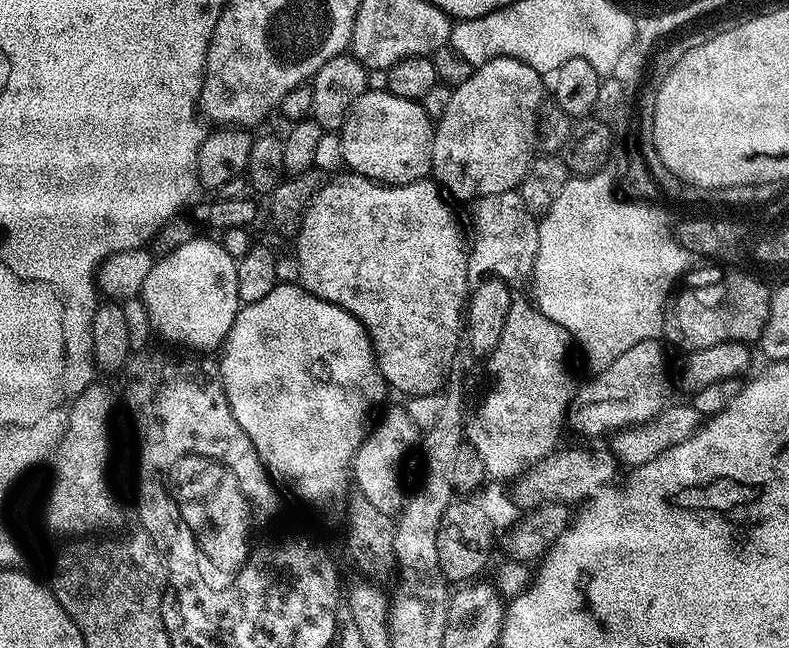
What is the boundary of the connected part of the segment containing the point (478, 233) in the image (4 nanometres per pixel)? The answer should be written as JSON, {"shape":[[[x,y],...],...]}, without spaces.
{"shape":[[[519,191],[481,196],[479,200],[475,201],[474,208],[476,208],[476,217],[472,220],[470,247],[467,249],[469,273],[484,272],[482,274],[485,277],[496,277],[505,282],[524,279],[527,281],[531,277],[532,269],[536,266],[540,225],[537,217],[524,204],[524,199],[520,196]]]}

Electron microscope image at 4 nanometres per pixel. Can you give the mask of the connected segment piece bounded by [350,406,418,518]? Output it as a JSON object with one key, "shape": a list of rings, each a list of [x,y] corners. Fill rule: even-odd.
{"shape":[[[407,407],[392,408],[380,420],[380,425],[373,427],[355,459],[352,460],[350,469],[357,484],[358,492],[370,500],[375,509],[393,518],[399,517],[404,511],[406,491],[400,485],[400,467],[412,448],[412,443],[418,440],[416,423],[410,418]]]}

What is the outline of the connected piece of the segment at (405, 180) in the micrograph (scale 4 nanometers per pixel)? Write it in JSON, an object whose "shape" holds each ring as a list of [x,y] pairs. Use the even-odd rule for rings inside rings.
{"shape":[[[366,90],[353,103],[338,129],[340,158],[357,176],[365,176],[382,184],[409,184],[425,179],[432,171],[433,117],[426,114],[423,103],[398,98],[393,92]]]}

